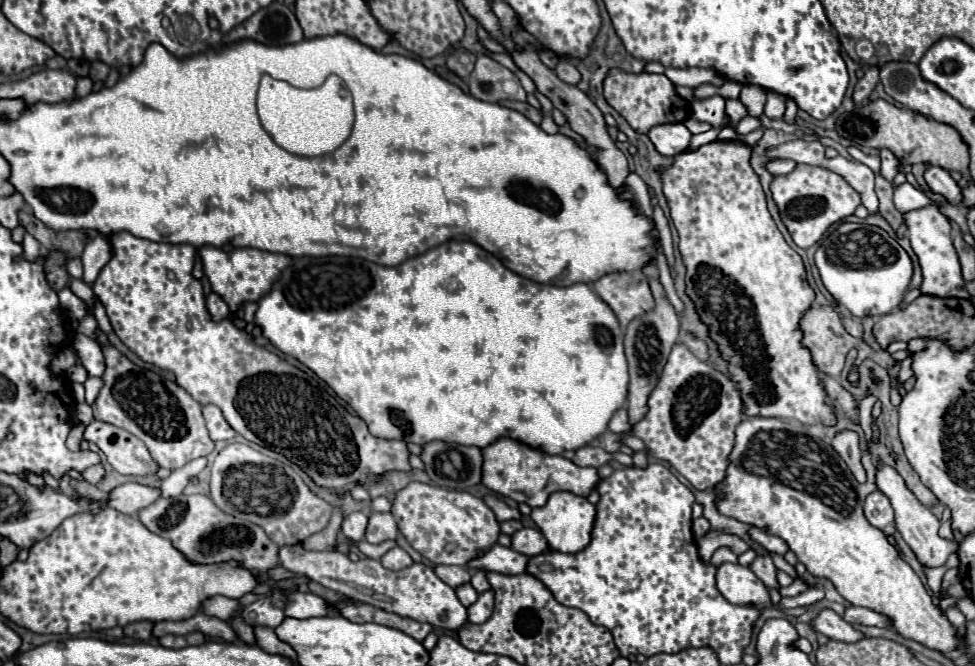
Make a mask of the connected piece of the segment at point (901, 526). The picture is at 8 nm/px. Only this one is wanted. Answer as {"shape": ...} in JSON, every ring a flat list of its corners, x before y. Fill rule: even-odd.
{"shape":[[877,465,877,489,883,491,891,505,893,505,893,511,895,511,895,525,897,525,897,531,901,533,903,541,911,547,911,551,917,555,917,561,923,565,923,567,941,567,947,563,947,557,957,551,957,543,955,541,947,541,943,537,939,537,939,519,931,513,931,509,927,509,925,505,921,505,915,495,905,487,905,481,901,479,901,475,887,467,887,465]]}

